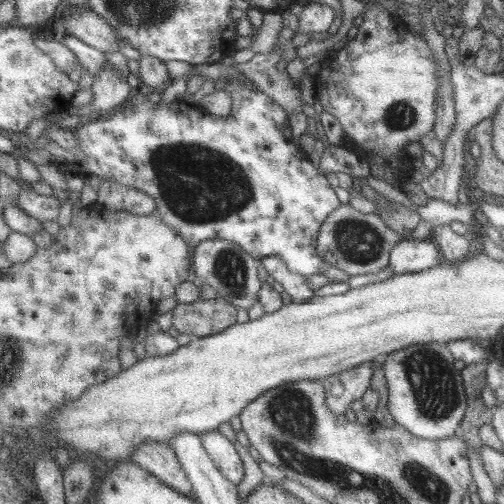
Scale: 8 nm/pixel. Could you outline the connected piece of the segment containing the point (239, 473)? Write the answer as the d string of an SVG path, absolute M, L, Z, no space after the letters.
M217 430L201 433L201 438L205 449L222 473L236 485L243 482L246 466L242 455L239 454L237 442L231 442L227 436L223 436Z

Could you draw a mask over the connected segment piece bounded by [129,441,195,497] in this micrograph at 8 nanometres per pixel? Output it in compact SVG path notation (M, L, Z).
M145 441L138 449L135 449L133 456L129 459L151 471L151 474L167 483L167 486L188 497L194 497L193 482L189 480L177 455L175 448L167 441Z

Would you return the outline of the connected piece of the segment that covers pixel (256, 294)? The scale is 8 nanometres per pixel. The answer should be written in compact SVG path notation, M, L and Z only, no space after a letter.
M211 238L193 248L193 253L193 272L204 281L204 284L214 287L220 298L247 312L260 302L260 291L264 286L259 278L259 266L262 261L241 248L237 242L225 238Z

